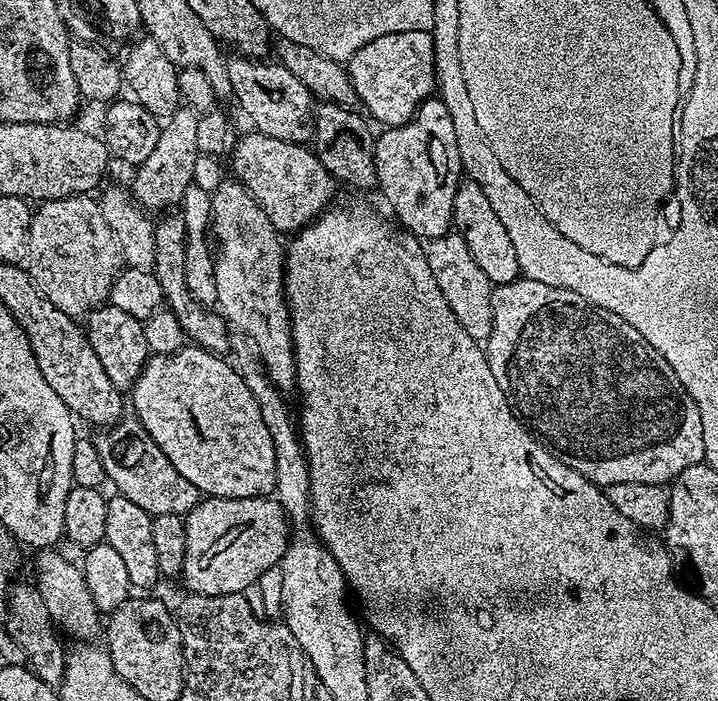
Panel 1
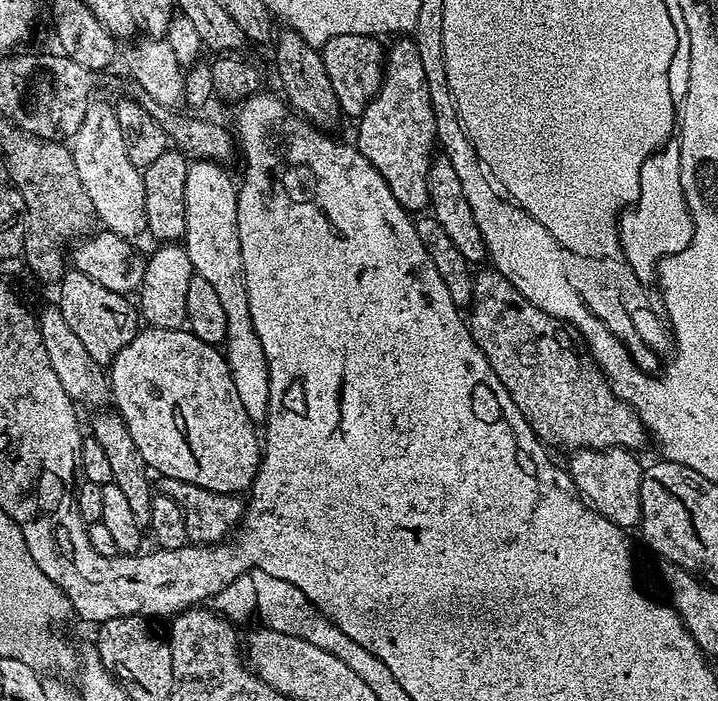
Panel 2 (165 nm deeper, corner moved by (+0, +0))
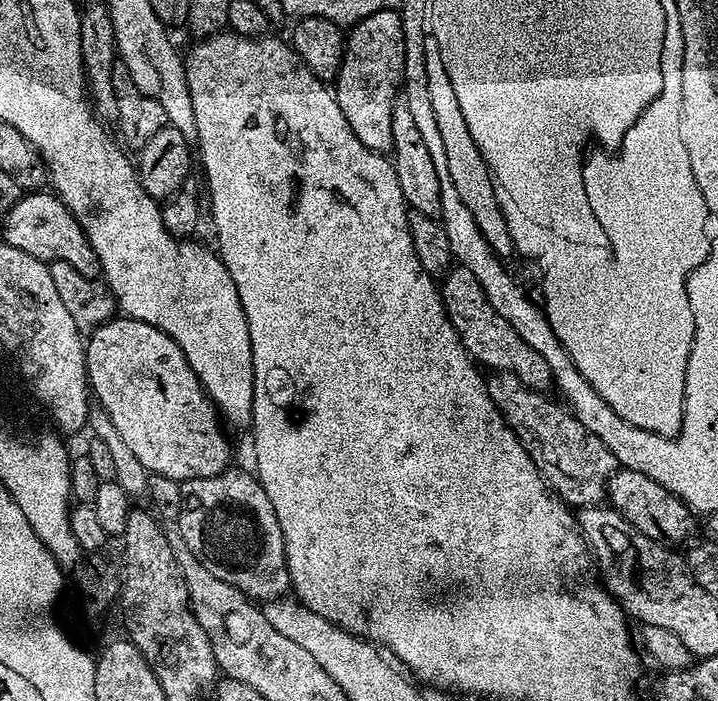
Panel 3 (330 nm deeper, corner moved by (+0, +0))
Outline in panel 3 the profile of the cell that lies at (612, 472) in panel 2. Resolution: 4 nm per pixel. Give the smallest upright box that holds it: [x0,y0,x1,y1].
[487,371,618,509]

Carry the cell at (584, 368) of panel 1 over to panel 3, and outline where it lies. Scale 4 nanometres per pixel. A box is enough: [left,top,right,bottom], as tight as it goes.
[438,266,553,393]

